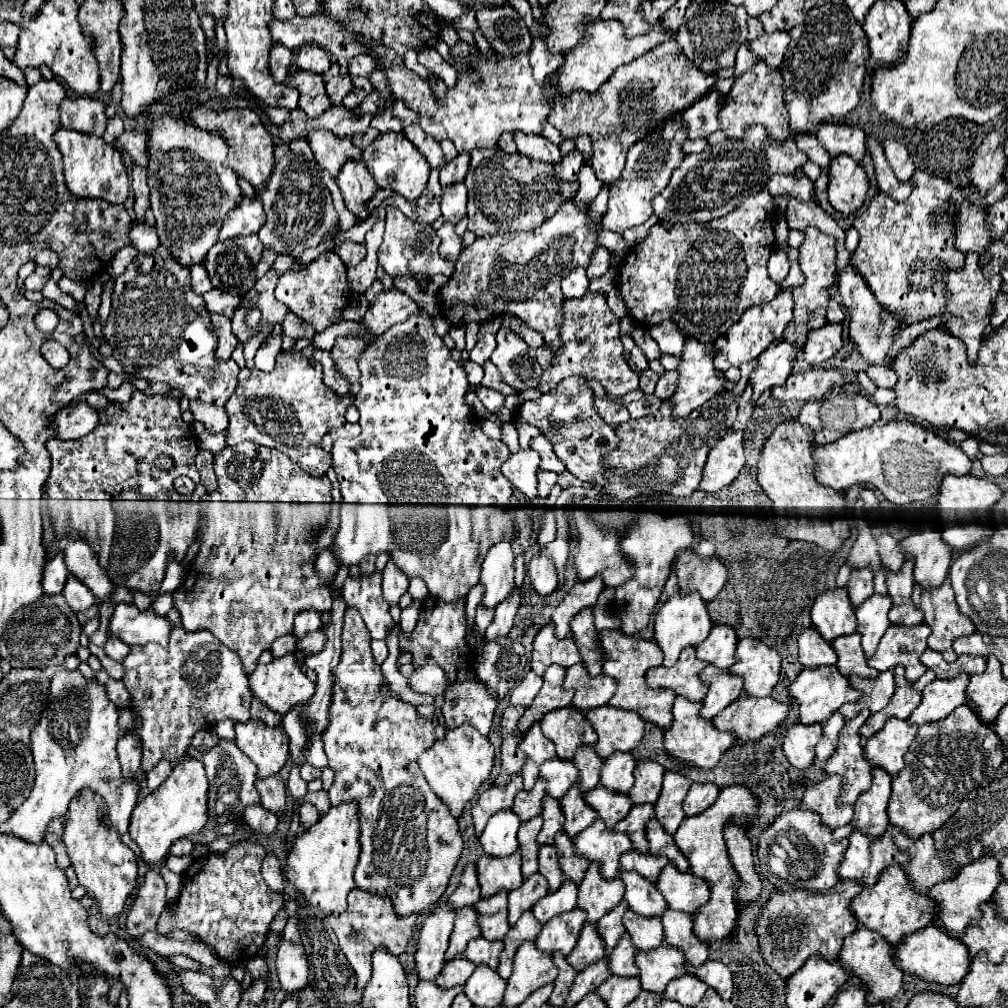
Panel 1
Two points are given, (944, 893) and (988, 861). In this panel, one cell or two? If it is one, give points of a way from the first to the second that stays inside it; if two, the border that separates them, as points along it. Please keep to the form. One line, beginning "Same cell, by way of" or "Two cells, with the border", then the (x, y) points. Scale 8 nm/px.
Same cell, by way of (956, 899)

